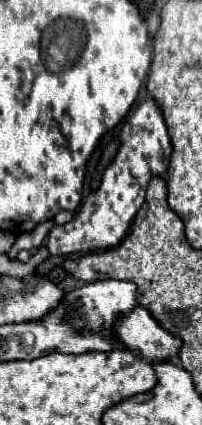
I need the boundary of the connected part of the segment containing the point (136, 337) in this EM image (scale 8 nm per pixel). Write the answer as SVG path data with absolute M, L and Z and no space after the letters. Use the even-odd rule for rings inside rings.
M136 306L132 314L118 322L116 334L124 346L136 354L142 354L150 362L170 360L170 356L174 356L182 344L178 338L162 330L142 306Z

